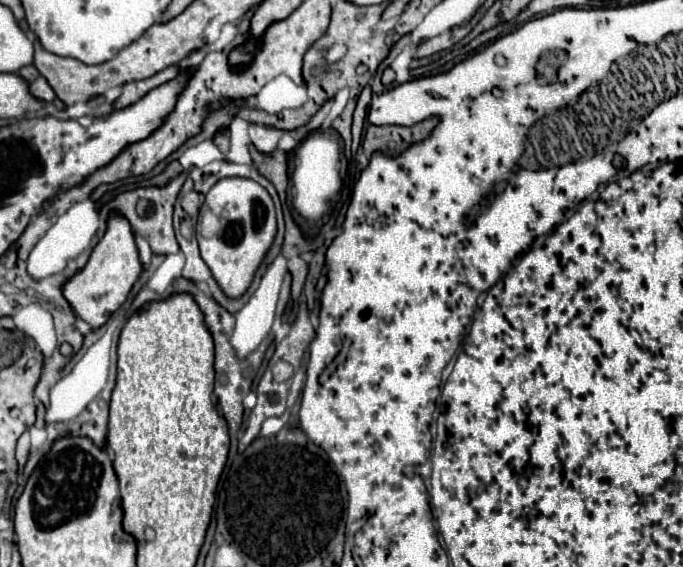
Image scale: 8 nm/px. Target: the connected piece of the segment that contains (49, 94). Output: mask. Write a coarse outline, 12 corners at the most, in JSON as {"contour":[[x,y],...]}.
{"contour":[[45,77],[31,83],[31,93],[51,103],[55,91]]}

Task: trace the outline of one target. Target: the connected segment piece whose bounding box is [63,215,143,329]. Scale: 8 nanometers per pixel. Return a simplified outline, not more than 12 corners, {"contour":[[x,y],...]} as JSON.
{"contour":[[111,215],[87,265],[63,285],[93,329],[125,303],[143,267]]}

